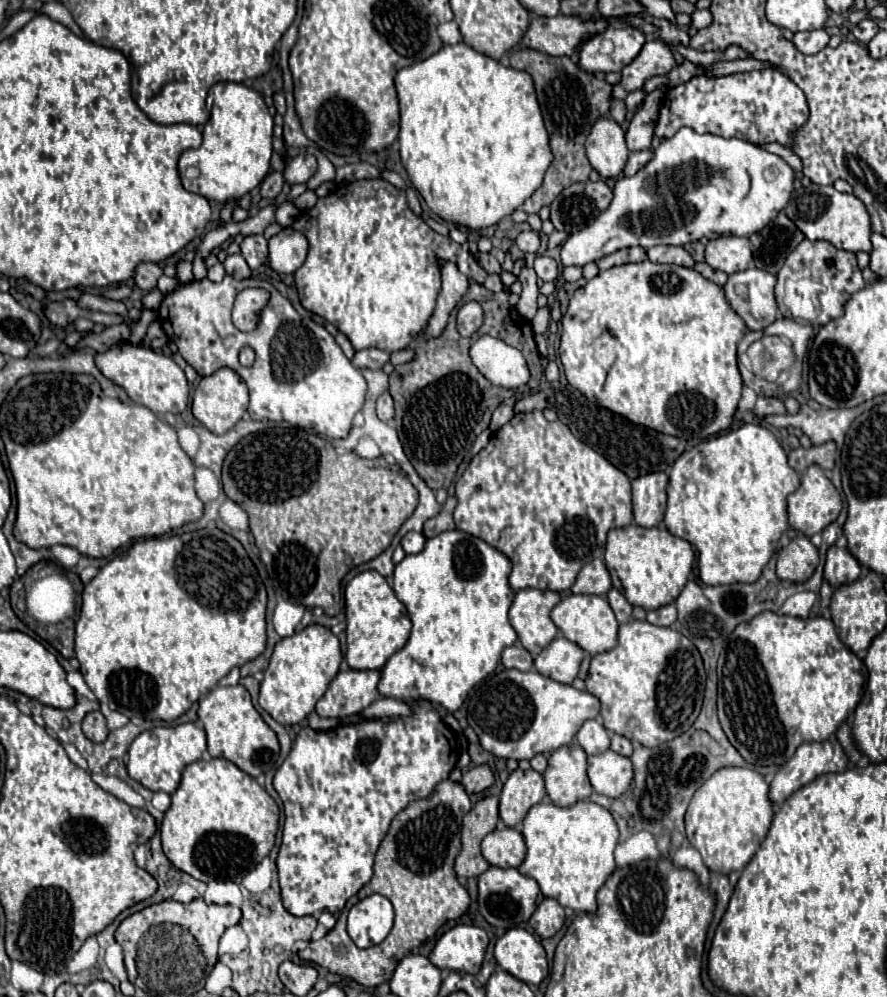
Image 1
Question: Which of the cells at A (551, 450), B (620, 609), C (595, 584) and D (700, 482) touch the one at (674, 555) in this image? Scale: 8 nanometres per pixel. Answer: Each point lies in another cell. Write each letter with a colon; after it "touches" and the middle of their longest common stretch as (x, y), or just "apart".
A: touches (607, 535)
B: touches (623, 596)
C: touches (609, 572)
D: touches (683, 540)

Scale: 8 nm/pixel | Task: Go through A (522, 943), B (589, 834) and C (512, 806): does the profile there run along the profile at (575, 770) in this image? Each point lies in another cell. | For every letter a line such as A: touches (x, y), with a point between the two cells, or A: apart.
A: apart
B: touches (566, 806)
C: touches (544, 786)

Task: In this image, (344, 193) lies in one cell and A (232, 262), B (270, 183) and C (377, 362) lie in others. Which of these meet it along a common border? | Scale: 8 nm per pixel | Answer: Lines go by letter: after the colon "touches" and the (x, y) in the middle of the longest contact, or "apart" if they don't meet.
A: apart
B: apart
C: touches (375, 348)

